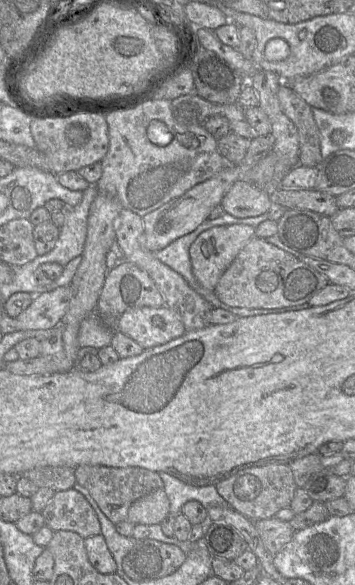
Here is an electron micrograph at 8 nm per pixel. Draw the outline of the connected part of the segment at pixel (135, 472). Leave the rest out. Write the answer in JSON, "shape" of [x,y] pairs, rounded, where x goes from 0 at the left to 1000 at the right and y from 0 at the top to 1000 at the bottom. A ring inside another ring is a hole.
{"shape":[[[228,795],[211,802],[211,815],[214,824],[251,839],[282,872],[321,897],[355,889],[363,867],[386,853],[462,834],[445,807],[397,798]]]}

